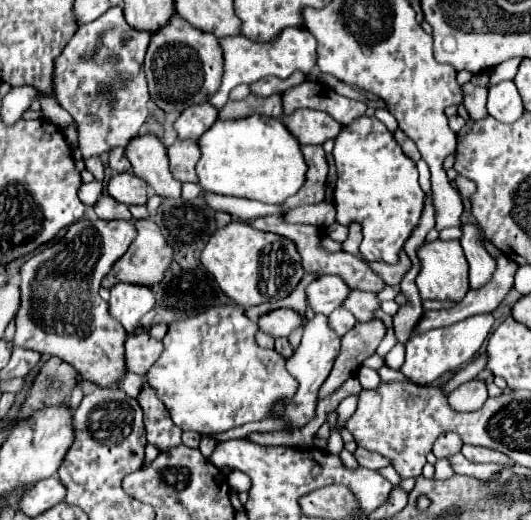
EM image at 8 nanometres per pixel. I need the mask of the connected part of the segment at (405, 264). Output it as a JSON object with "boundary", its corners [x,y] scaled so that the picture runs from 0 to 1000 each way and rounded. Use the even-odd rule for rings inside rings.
{"boundary":[[[751,487],[751,506],[744,510],[729,510],[729,506],[699,506],[695,510],[729,548],[736,552],[751,552],[755,537],[763,533],[763,525],[774,517],[774,502],[766,494],[766,487]]]}

